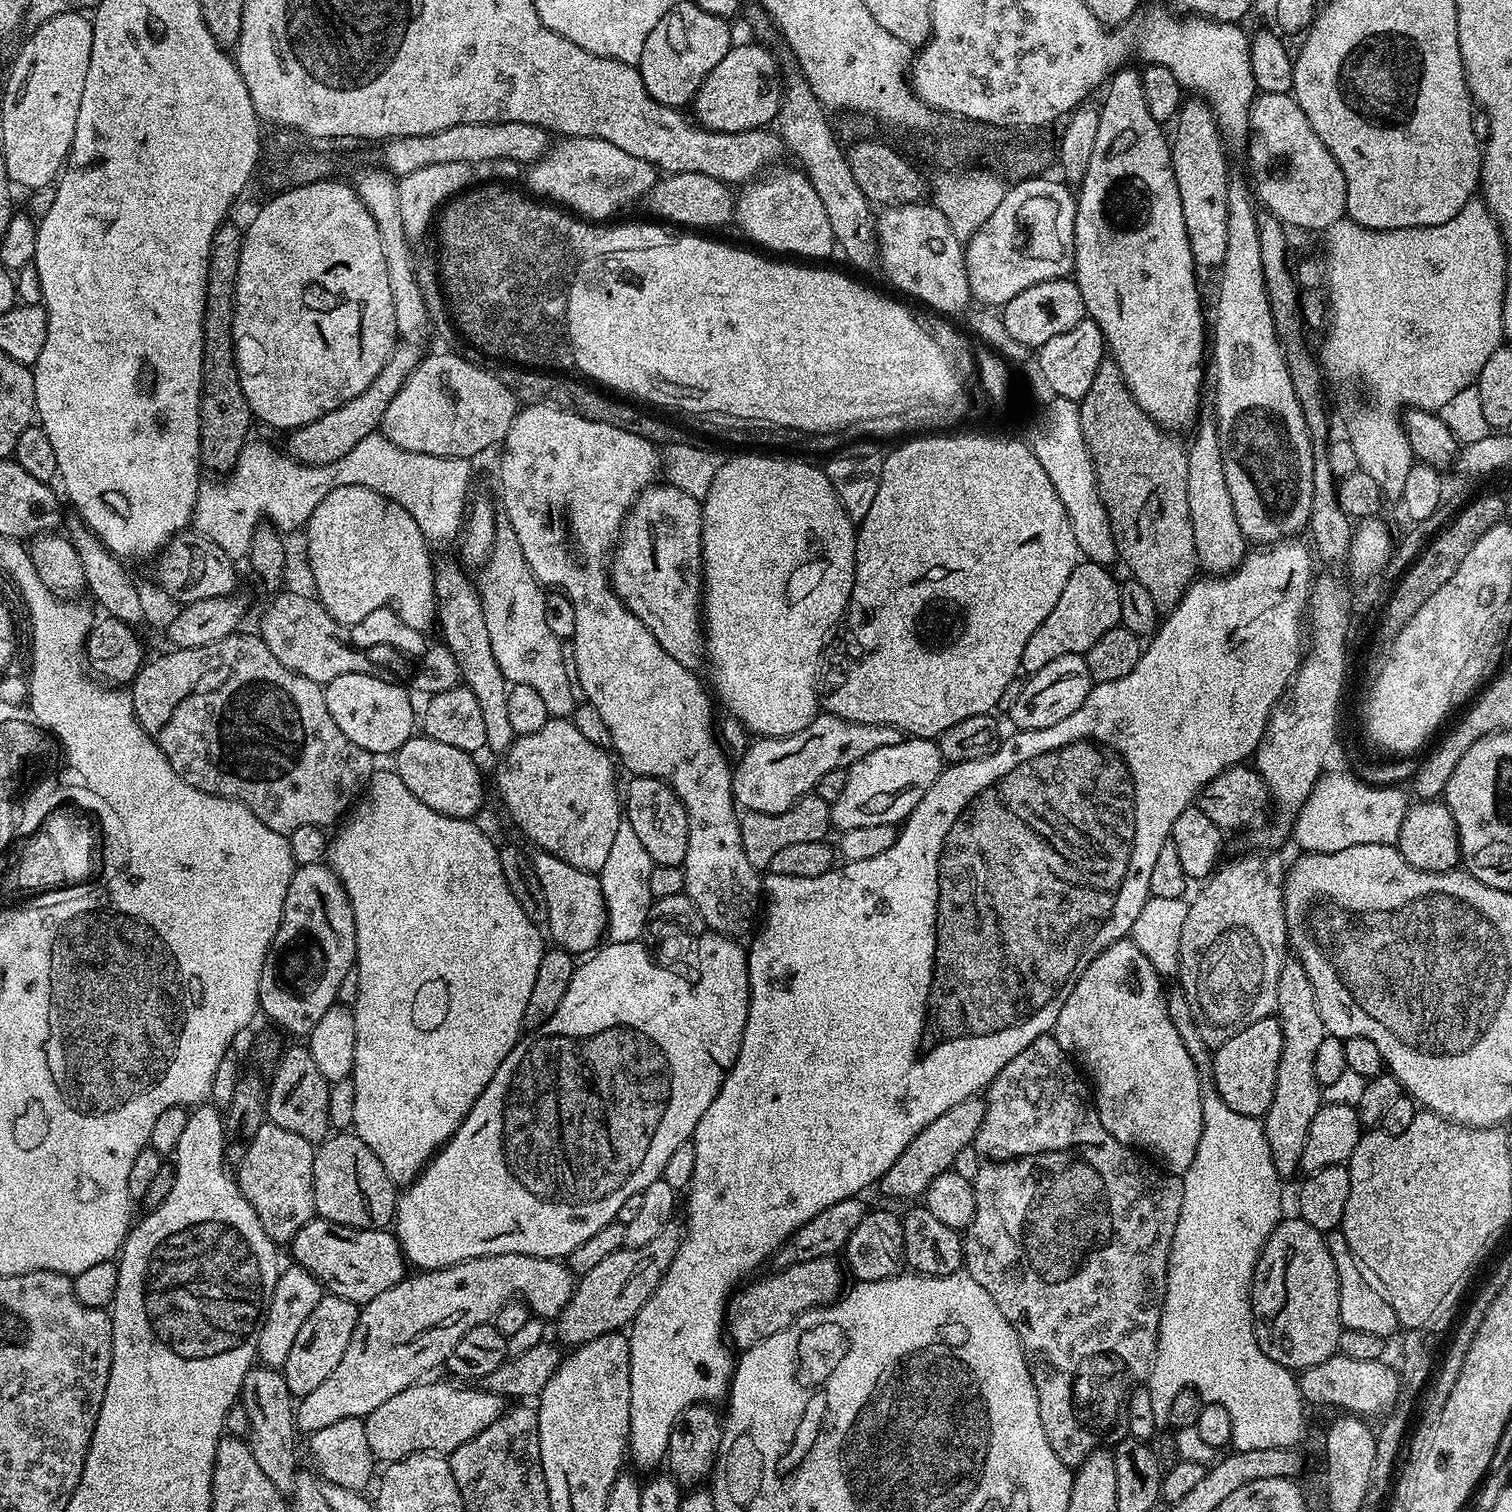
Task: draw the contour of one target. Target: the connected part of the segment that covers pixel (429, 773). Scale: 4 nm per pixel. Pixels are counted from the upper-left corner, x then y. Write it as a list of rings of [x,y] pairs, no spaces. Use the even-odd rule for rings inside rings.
[[[413,734],[394,753],[394,760],[394,771],[406,782],[406,790],[440,816],[466,820],[475,817],[475,812],[483,806],[484,776],[472,761],[475,760],[473,753],[458,750],[458,746],[446,746],[446,742],[434,742],[434,738],[423,734]]]

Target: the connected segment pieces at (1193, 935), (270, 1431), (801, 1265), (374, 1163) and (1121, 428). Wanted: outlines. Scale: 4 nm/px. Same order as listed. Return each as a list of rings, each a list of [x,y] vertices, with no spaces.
[[[1240,856],[1226,864],[1201,887],[1205,888],[1197,894],[1196,901],[1188,904],[1179,962],[1192,962],[1194,956],[1200,956],[1200,948],[1208,948],[1208,940],[1212,940],[1216,932],[1224,932],[1224,924],[1244,924],[1248,932],[1268,936],[1268,944],[1289,947],[1284,917],[1285,861],[1276,856]]]
[[[254,1366],[244,1376],[240,1387],[239,1403],[244,1405],[249,1419],[246,1435],[248,1448],[254,1454],[254,1462],[274,1486],[281,1490],[291,1489],[298,1471],[296,1465],[296,1409],[292,1391],[286,1386],[283,1371],[275,1368]]]
[[[830,1256],[789,1264],[778,1271],[780,1272],[774,1276],[756,1281],[749,1288],[741,1287],[731,1297],[736,1304],[729,1299],[728,1305],[732,1308],[732,1330],[726,1336],[737,1349],[754,1348],[758,1342],[770,1340],[774,1334],[788,1331],[799,1316],[811,1308],[831,1304],[841,1295],[845,1287],[843,1286],[845,1273],[842,1271],[841,1261]]]
[[[337,1131],[316,1148],[312,1181],[319,1219],[358,1230],[384,1230],[393,1223],[398,1199],[397,1185],[386,1174],[382,1162],[378,1162],[374,1150],[370,1150],[370,1146],[366,1146],[355,1131]]]
[[[1105,358],[1100,363],[1098,374],[1094,374],[1094,382],[1090,382],[1090,390],[1086,390],[1086,394],[1078,403],[1080,406],[1080,421],[1082,422],[1082,438],[1086,438],[1086,446],[1096,475],[1096,485],[1100,491],[1104,509],[1108,512],[1110,518],[1110,526],[1116,539],[1116,555],[1121,561],[1124,559],[1125,566],[1132,571],[1129,572],[1131,579],[1142,582],[1142,586],[1146,586],[1146,590],[1149,591],[1154,598],[1154,602],[1162,610],[1171,610],[1175,608],[1184,591],[1191,586],[1192,581],[1197,579],[1198,576],[1198,561],[1194,550],[1194,526],[1190,526],[1190,502],[1186,494],[1188,454],[1185,441],[1180,441],[1176,437],[1179,435],[1173,434],[1169,429],[1161,428],[1159,424],[1154,423],[1146,414],[1146,410],[1142,410],[1142,406],[1138,406],[1138,402],[1132,397],[1126,382],[1122,378],[1122,370],[1117,366],[1115,360],[1111,358]]]

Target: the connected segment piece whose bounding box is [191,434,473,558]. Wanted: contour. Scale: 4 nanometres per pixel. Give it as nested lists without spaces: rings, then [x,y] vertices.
[[[383,434],[362,438],[362,442],[358,442],[358,446],[350,450],[350,454],[342,454],[338,462],[309,466],[292,459],[281,449],[280,452],[272,444],[249,442],[238,454],[238,462],[231,472],[223,478],[213,479],[216,480],[213,484],[201,483],[191,518],[195,531],[201,536],[207,536],[210,542],[222,546],[226,554],[234,558],[244,558],[250,550],[250,538],[263,520],[271,522],[284,534],[289,534],[295,528],[303,529],[314,510],[318,510],[318,502],[322,502],[322,498],[330,494],[330,490],[338,490],[338,486],[366,486],[370,490],[381,492],[387,500],[393,500],[408,511],[410,518],[418,522],[418,530],[422,530],[424,539],[432,546],[444,544],[447,540],[455,541],[464,527],[464,518],[470,507],[468,491],[472,488],[471,459],[462,456],[431,456],[402,450]]]

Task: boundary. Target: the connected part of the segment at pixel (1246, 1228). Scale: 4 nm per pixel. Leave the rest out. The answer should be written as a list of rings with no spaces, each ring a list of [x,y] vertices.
[[[1178,982],[1167,985],[1166,999],[1170,1022],[1186,1046],[1186,1054],[1196,1067],[1200,1079],[1202,1102],[1202,1138],[1194,1162],[1183,1173],[1184,1193],[1174,1242],[1170,1246],[1166,1294],[1162,1306],[1160,1329],[1156,1339],[1156,1357],[1148,1372],[1146,1387],[1150,1394],[1150,1407],[1157,1421],[1167,1421],[1170,1404],[1183,1388],[1193,1388],[1204,1402],[1226,1406],[1233,1424],[1231,1447],[1235,1451],[1296,1448],[1304,1436],[1304,1408],[1306,1401],[1300,1392],[1300,1381],[1293,1369],[1284,1368],[1274,1358],[1262,1354],[1252,1325],[1252,1275],[1264,1249],[1266,1238],[1282,1219],[1280,1213],[1280,1184],[1282,1177],[1274,1170],[1270,1142],[1266,1142],[1263,1123],[1257,1117],[1238,1114],[1230,1110],[1216,1089],[1214,1082],[1213,1049],[1208,1048],[1199,1034],[1191,1013],[1191,1002]]]

